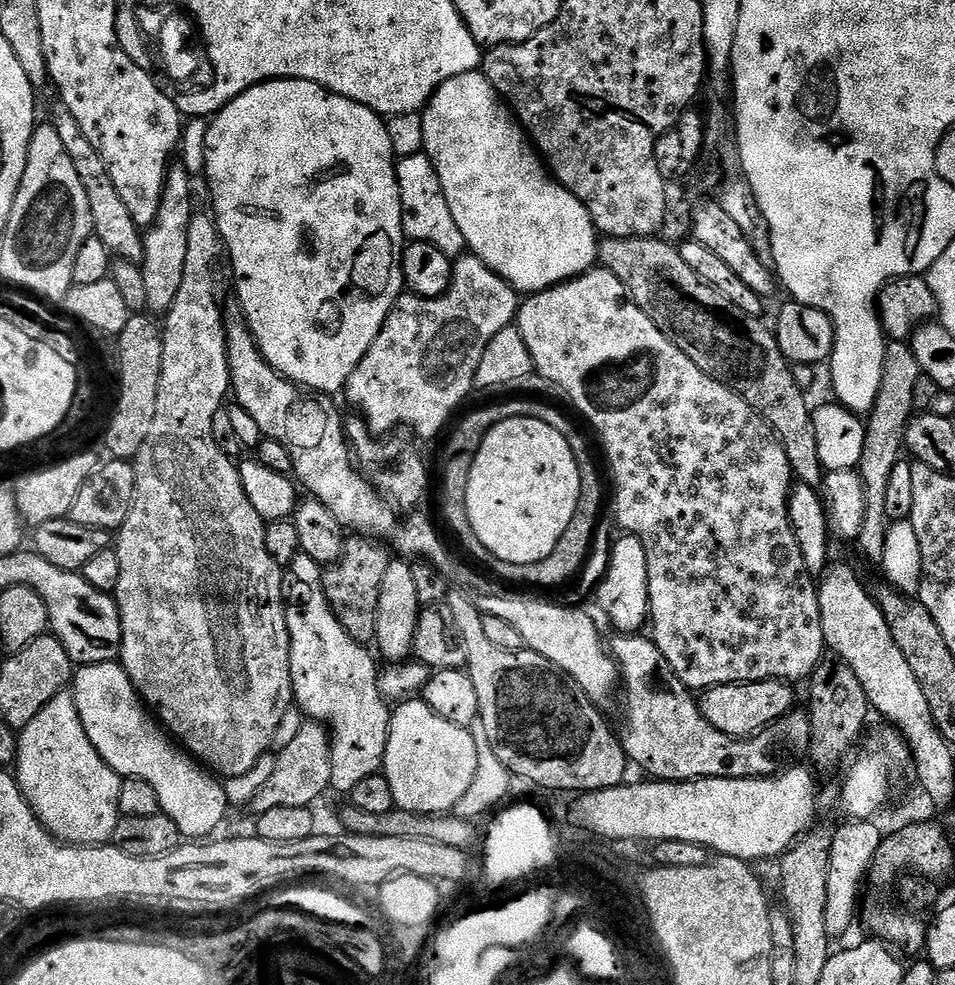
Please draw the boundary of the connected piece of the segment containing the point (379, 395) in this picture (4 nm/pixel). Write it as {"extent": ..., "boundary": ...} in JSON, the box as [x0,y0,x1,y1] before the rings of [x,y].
{"extent":[346,254,517,434],"boundary":[[[471,254],[460,256],[453,263],[450,286],[438,298],[427,300],[425,296],[415,294],[401,295],[390,310],[378,338],[374,338],[374,346],[370,346],[366,358],[358,362],[346,385],[346,397],[361,412],[357,413],[368,425],[369,432],[388,434],[401,426],[412,426],[408,424],[420,424],[424,432],[442,431],[444,423],[453,419],[452,411],[474,392],[478,362],[482,362],[490,338],[515,321],[517,307],[516,289],[490,270],[486,262]]]}

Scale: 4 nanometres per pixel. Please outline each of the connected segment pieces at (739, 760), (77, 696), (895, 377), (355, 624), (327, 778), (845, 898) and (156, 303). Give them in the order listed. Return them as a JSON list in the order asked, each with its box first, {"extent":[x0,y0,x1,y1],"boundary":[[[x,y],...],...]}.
[{"extent":[610,634,812,782],"boundary":[[[616,634],[610,640],[610,655],[616,661],[616,667],[620,670],[620,678],[622,681],[622,696],[624,692],[624,736],[622,732],[622,743],[624,752],[628,755],[629,761],[633,765],[636,764],[644,772],[649,772],[651,779],[656,782],[679,782],[681,780],[713,780],[714,778],[734,778],[735,780],[757,780],[759,776],[774,776],[793,766],[799,765],[800,760],[809,755],[812,746],[812,727],[810,726],[810,718],[807,711],[793,710],[786,713],[782,718],[775,720],[773,724],[768,724],[762,731],[754,733],[752,736],[737,738],[722,734],[722,730],[718,730],[714,726],[710,726],[710,722],[706,722],[706,718],[702,714],[697,697],[694,695],[693,689],[687,688],[678,678],[678,674],[674,674],[674,670],[670,670],[670,662],[666,662],[666,658],[662,658],[662,650],[658,650],[658,646],[647,635],[644,634]]]},{"extent":[70,660,230,837],"boundary":[[[111,660],[101,664],[79,665],[72,677],[70,691],[78,706],[78,718],[82,718],[86,738],[94,742],[94,750],[98,750],[101,758],[122,778],[137,776],[150,782],[150,786],[154,786],[158,794],[161,813],[169,816],[174,826],[178,826],[181,837],[211,837],[211,832],[223,822],[224,815],[230,811],[224,784],[211,771],[201,767],[171,735],[166,734],[165,729],[136,693],[134,682],[130,682],[123,664]]]},{"extent":[854,342,921,566],"boundary":[[[892,342],[884,350],[884,369],[882,370],[882,386],[878,390],[878,398],[872,411],[866,416],[865,449],[858,471],[860,481],[864,483],[866,498],[866,514],[862,522],[862,530],[854,541],[855,547],[876,566],[883,565],[886,538],[890,527],[888,520],[888,491],[892,488],[892,475],[896,472],[896,463],[900,460],[900,452],[904,448],[904,429],[908,427],[914,416],[914,392],[921,374],[918,358],[914,358],[911,343]]]},{"extent":[323,534,390,646],"boundary":[[[361,534],[349,535],[335,564],[329,564],[323,569],[324,593],[330,610],[334,610],[346,634],[365,646],[371,645],[376,639],[378,593],[382,590],[382,577],[386,575],[390,559],[389,549],[384,549],[380,543],[379,539]]]},{"extent":[248,721,332,815],"boundary":[[[317,721],[302,724],[298,735],[289,746],[277,753],[274,772],[266,784],[248,803],[253,815],[260,815],[275,806],[311,807],[332,783],[331,737],[328,730]]]},{"extent":[826,820,884,940],"boundary":[[[848,820],[832,835],[830,850],[829,877],[826,880],[826,932],[831,939],[838,940],[852,926],[856,916],[858,894],[863,876],[871,871],[871,866],[876,858],[877,851],[884,837],[875,824],[869,820]]]},{"extent":[142,163,194,314],"boundary":[[[173,163],[164,180],[162,202],[158,206],[158,216],[144,232],[144,258],[142,278],[146,278],[147,311],[152,314],[166,314],[174,306],[174,297],[182,287],[182,274],[186,267],[186,233],[194,215],[192,209],[193,177],[189,176],[184,165]]]}]

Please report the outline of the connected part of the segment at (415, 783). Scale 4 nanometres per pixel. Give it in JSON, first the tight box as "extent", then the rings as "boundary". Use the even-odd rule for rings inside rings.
{"extent":[383,698,478,814],"boundary":[[[408,698],[401,708],[391,713],[388,725],[388,745],[384,755],[383,776],[390,782],[396,808],[402,812],[425,814],[448,814],[453,811],[459,799],[470,789],[478,770],[478,749],[467,728],[446,722],[420,698]]]}

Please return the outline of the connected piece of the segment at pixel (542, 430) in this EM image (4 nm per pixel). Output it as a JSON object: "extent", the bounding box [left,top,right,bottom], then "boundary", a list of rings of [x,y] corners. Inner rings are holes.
{"extent":[466,416,582,564],"boundary":[[[515,416],[506,422],[498,422],[498,426],[494,426],[494,430],[490,430],[490,434],[486,434],[486,438],[470,466],[470,482],[466,486],[468,521],[470,526],[474,526],[474,534],[478,534],[478,542],[482,542],[482,546],[486,546],[486,550],[490,550],[490,554],[502,558],[502,562],[514,562],[515,564],[542,562],[542,558],[554,554],[554,546],[558,546],[562,534],[566,534],[566,526],[570,526],[570,522],[574,518],[574,510],[578,510],[578,498],[581,490],[582,478],[578,470],[578,462],[574,458],[574,450],[570,450],[570,442],[566,442],[566,438],[562,438],[562,434],[558,434],[558,430],[554,430],[554,426],[546,426],[546,422],[538,422],[538,418]]]}

